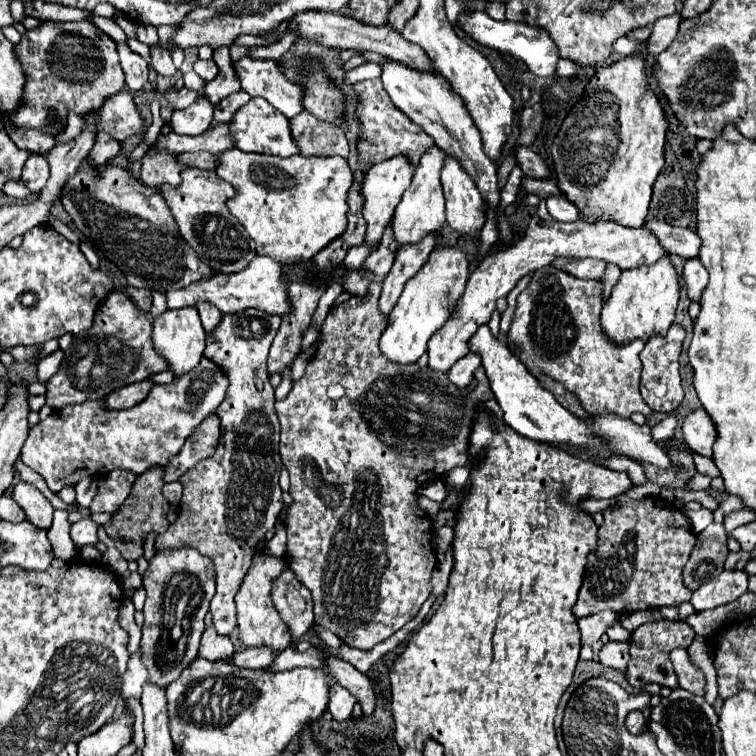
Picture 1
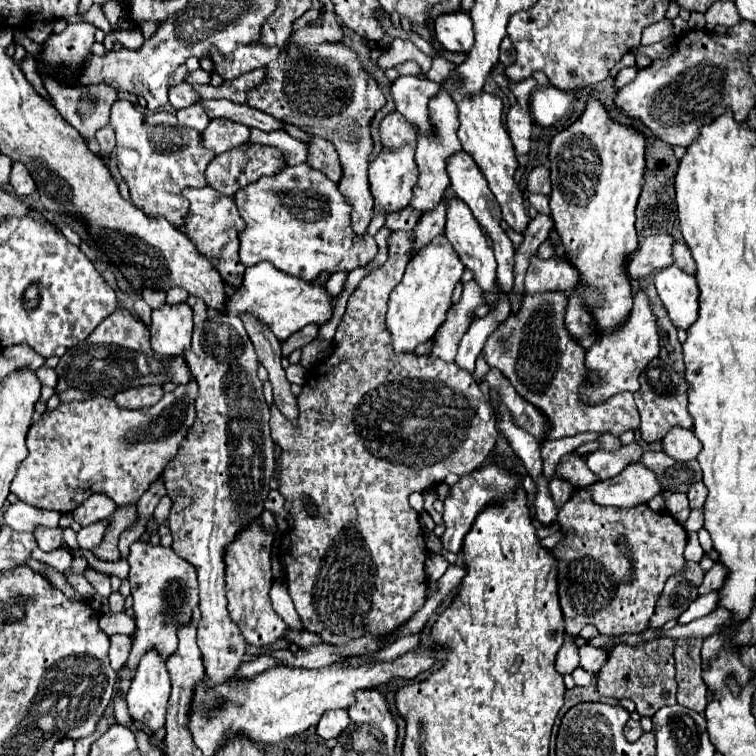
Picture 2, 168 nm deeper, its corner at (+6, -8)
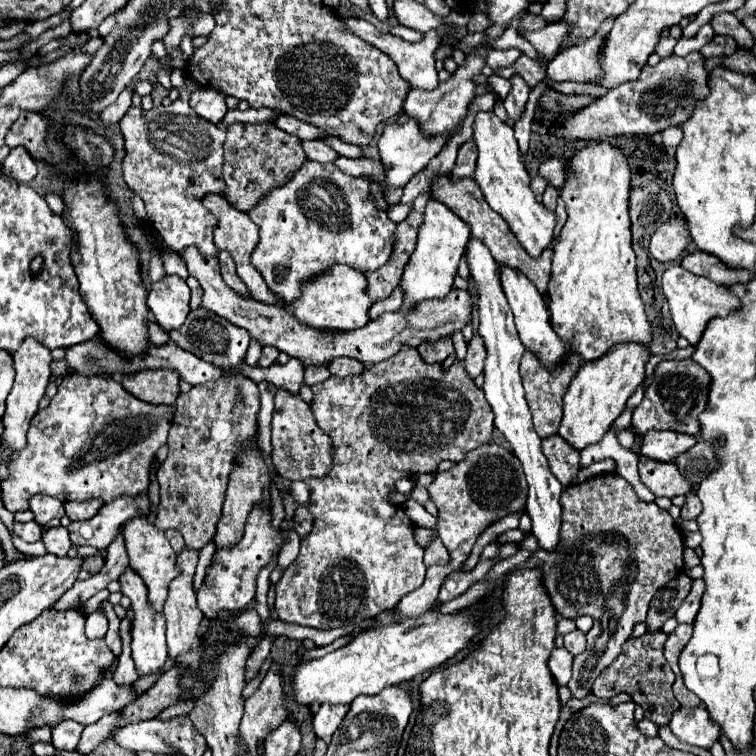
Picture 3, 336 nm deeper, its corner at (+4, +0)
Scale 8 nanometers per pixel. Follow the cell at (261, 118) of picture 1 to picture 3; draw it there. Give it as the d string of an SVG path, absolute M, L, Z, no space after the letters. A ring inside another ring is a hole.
M302 140L302 148L306 152L306 158L316 162L334 162L334 158L338 156L330 146L320 140Z

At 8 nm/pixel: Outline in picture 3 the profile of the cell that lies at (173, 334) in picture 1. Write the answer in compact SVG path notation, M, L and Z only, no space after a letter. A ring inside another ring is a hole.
M164 276L152 284L148 292L148 308L164 332L172 332L184 324L190 312L190 288L178 276Z

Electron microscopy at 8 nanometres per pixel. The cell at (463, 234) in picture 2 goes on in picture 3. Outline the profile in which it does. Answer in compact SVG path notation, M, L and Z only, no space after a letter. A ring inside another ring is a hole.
M472 238L466 248L466 260L470 266L470 276L474 280L474 292L478 300L478 318L480 318L480 330L478 334L484 338L488 356L484 362L484 394L488 404L494 410L494 426L504 434L504 438L510 442L512 452L522 462L526 480L528 480L528 500L526 500L526 512L532 518L532 534L538 538L540 548L554 550L558 544L558 530L560 530L560 494L562 484L552 476L548 468L548 460L544 460L544 452L540 448L540 436L534 430L532 416L524 398L524 388L518 374L518 362L522 358L524 346L520 344L512 310L508 308L508 300L500 288L498 278L498 264L492 260L492 254L488 248L484 248L482 240Z

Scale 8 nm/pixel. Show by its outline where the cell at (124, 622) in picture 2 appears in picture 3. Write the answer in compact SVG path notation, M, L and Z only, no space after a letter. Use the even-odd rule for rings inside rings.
M94 610L92 614L88 614L86 620L88 620L86 622L86 634L90 638L102 638L106 634L108 618L106 618L106 614L102 610Z

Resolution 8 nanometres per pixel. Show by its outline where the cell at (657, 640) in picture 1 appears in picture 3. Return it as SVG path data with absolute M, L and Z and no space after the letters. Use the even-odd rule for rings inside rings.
M662 630L646 632L644 636L630 638L624 644L622 654L614 660L614 664L610 664L608 668L604 668L604 672L600 672L600 676L596 678L596 682L592 686L592 692L598 698L606 698L606 700L616 696L618 692L628 692L632 696L632 700L644 708L644 716L648 720L652 720L656 724L668 724L672 712L676 708L680 708L680 704L672 694L672 684L674 684L676 676L674 676L672 668L668 668L668 662L664 660L666 638L668 638L668 634L664 634Z

